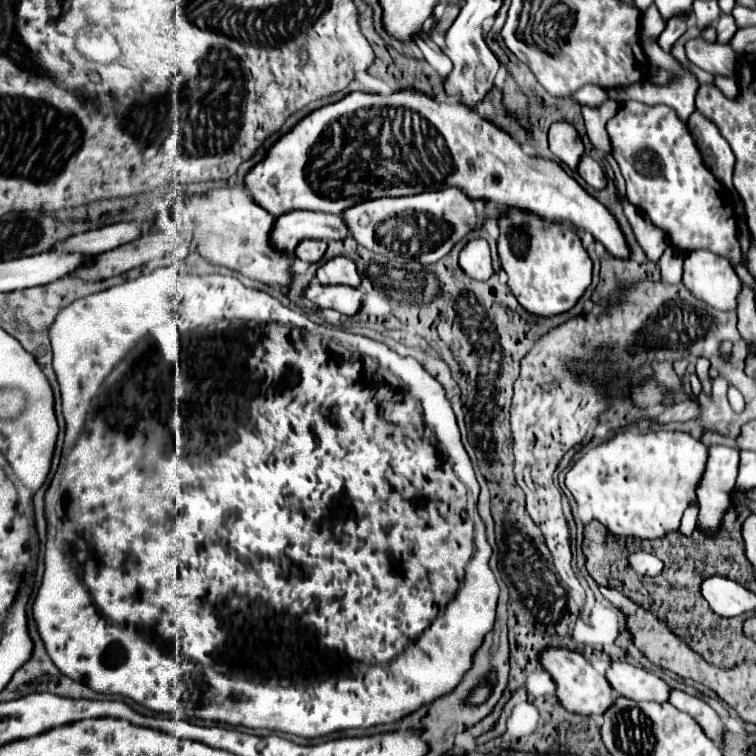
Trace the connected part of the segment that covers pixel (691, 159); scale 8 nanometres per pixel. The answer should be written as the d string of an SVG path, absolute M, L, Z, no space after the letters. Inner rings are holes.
M624 102L620 104L616 116L608 120L606 130L612 142L612 156L618 162L620 172L626 180L626 196L638 210L642 210L652 220L654 226L670 236L674 248L682 250L684 254L702 248L728 258L734 266L744 264L738 240L738 220L734 216L732 204L728 202L730 196L722 182L718 182L714 174L704 166L686 124L674 114L674 110L666 106L646 106L642 102Z

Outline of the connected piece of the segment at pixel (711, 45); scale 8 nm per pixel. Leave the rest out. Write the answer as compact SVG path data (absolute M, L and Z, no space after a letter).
M692 38L684 46L686 56L692 64L700 66L710 74L736 74L736 54L730 46L720 42L708 42L704 38Z

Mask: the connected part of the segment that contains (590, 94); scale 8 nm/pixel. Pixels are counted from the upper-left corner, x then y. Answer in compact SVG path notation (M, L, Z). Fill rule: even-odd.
M584 86L574 94L574 98L584 106L600 106L602 102L608 100L608 94L600 86Z

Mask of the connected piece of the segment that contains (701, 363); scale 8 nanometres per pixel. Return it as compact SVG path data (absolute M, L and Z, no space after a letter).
M698 358L696 360L696 374L700 376L702 384L704 384L704 394L710 396L710 386L708 386L708 368L710 368L710 362L706 358Z

